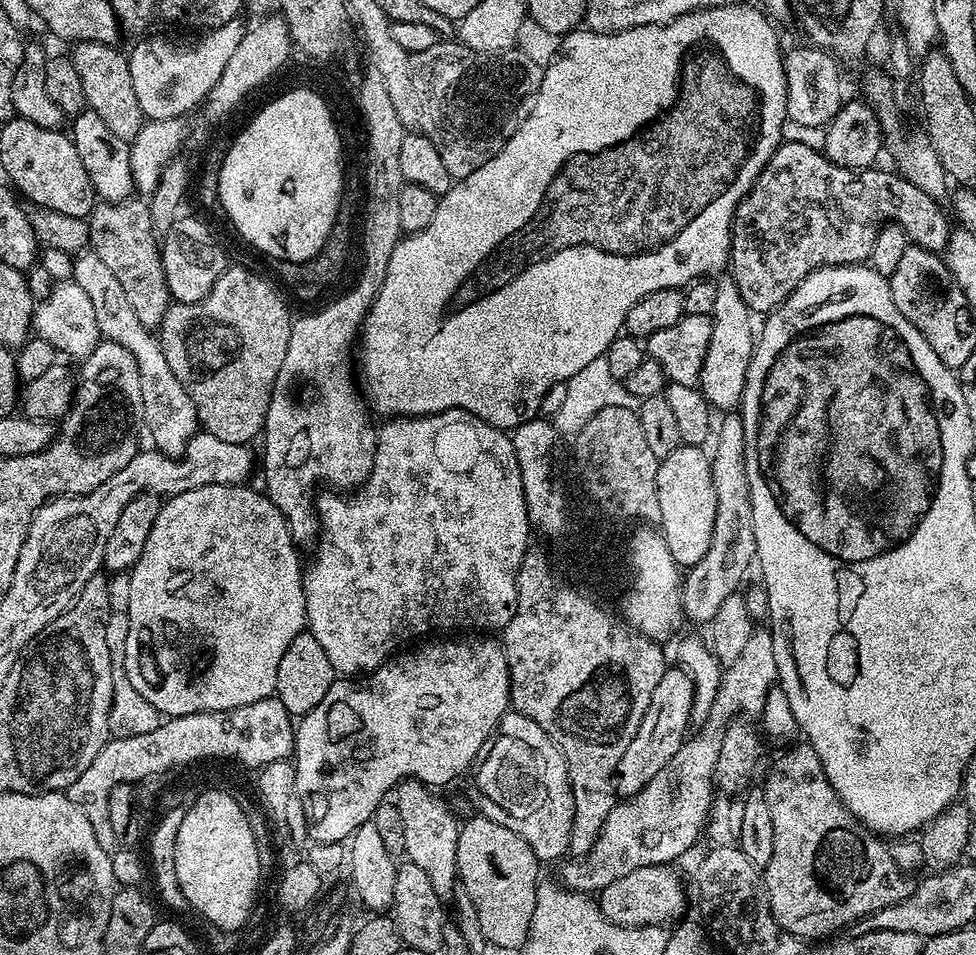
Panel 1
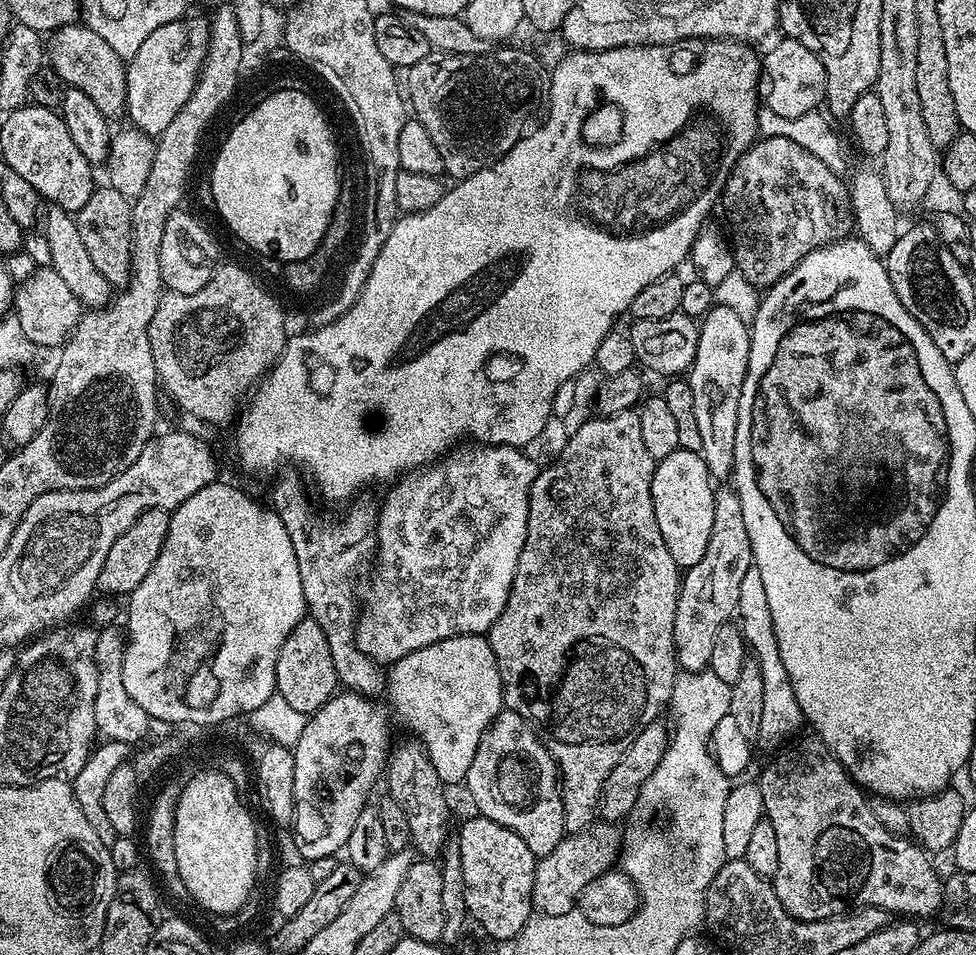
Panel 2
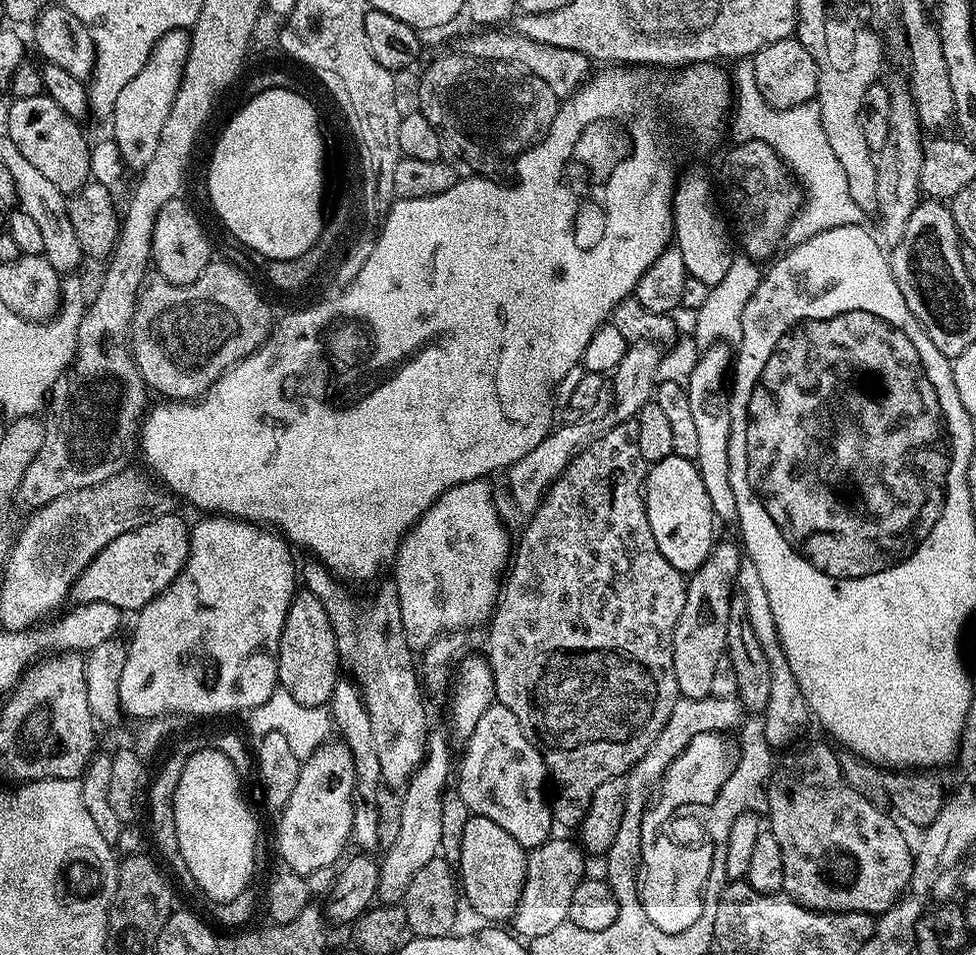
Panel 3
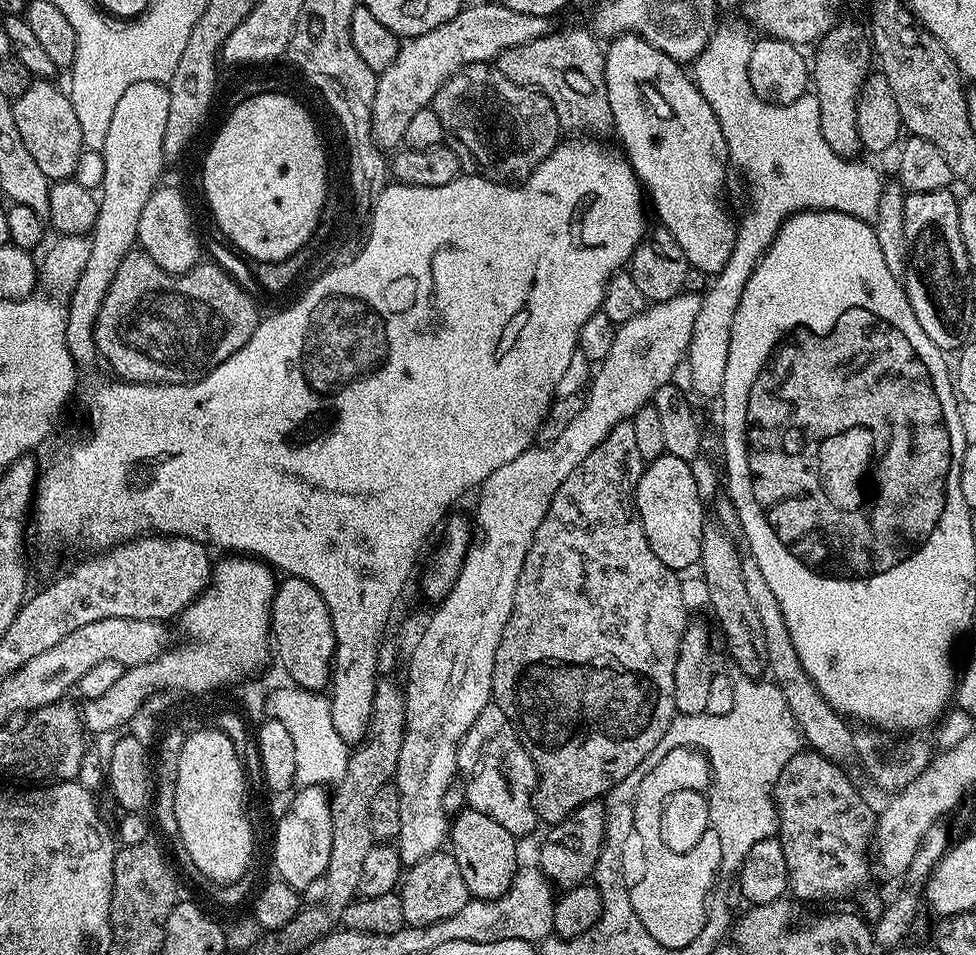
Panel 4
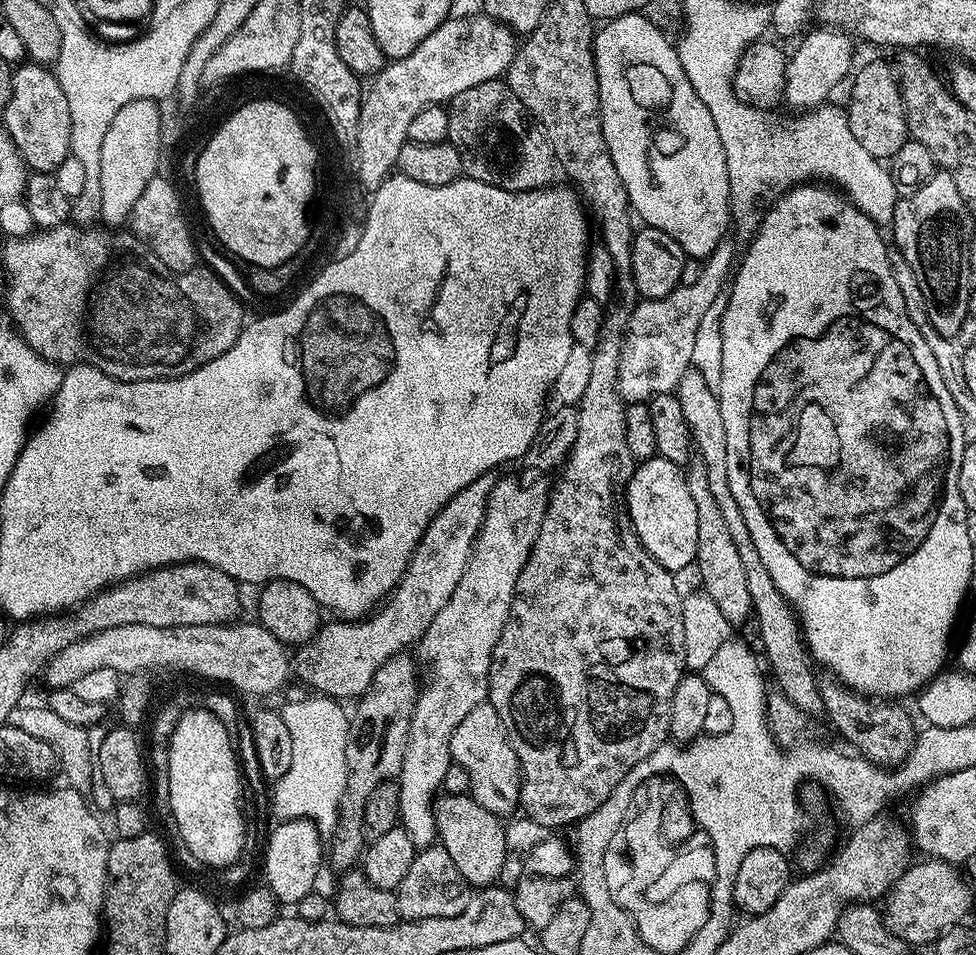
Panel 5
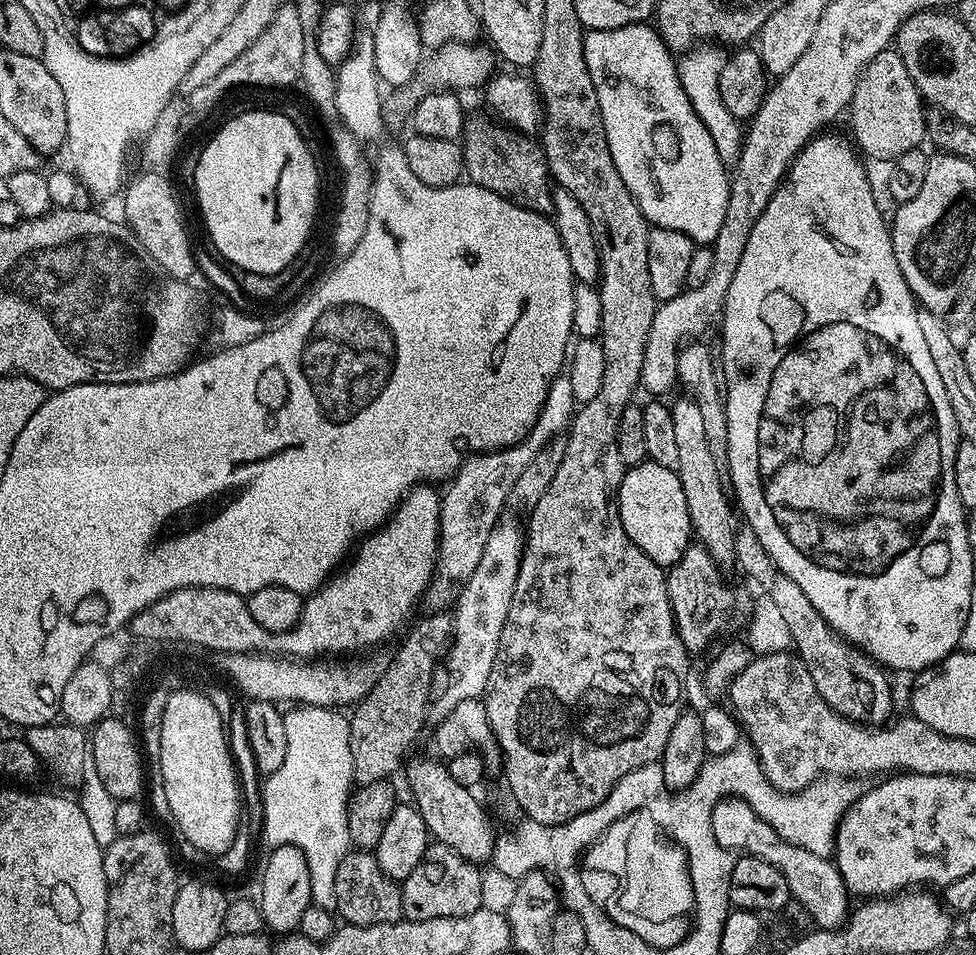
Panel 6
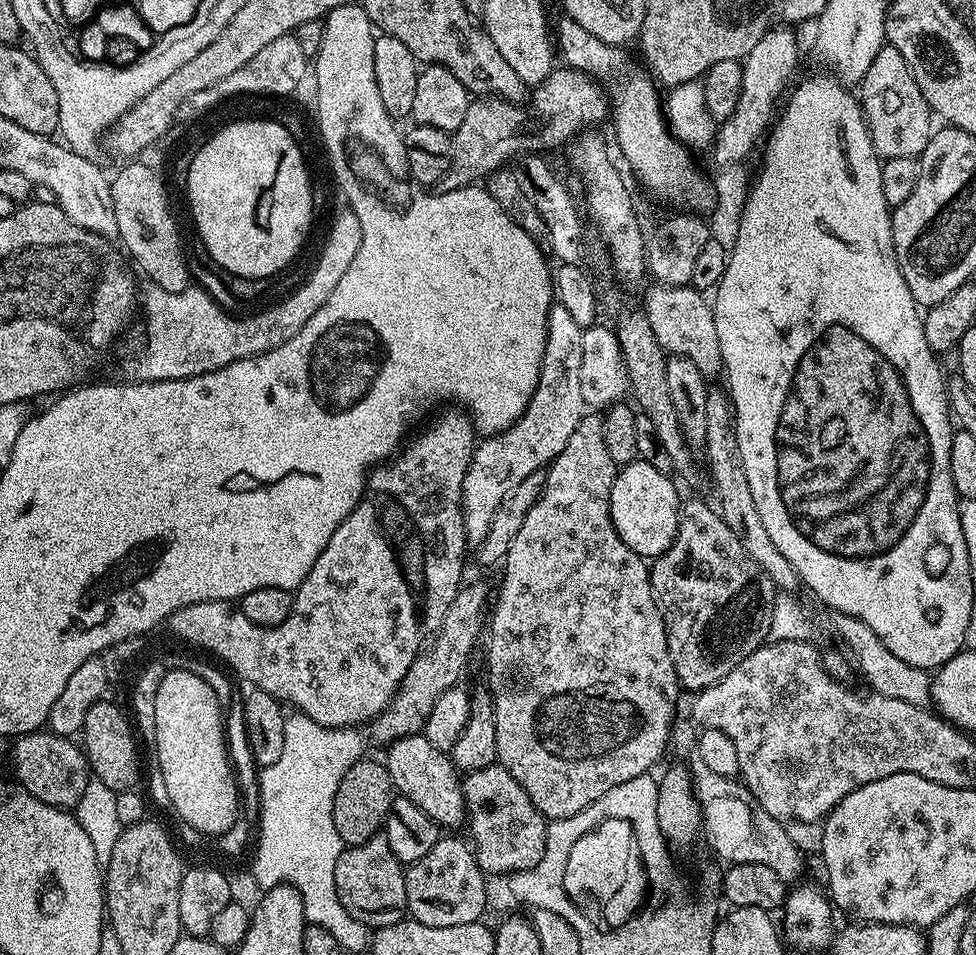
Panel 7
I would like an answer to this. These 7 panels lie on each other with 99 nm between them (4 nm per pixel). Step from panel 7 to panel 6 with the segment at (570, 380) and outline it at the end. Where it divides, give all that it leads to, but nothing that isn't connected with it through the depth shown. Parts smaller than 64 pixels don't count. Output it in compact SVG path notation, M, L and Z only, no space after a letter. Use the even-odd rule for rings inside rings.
M561 374L552 381L538 418L524 439L508 448L500 448L497 452L469 455L461 463L459 470L447 485L449 488L443 489L442 492L440 554L436 558L436 573L433 574L432 582L423 598L423 603L429 604L429 609L447 609L459 596L470 574L474 574L474 569L478 567L478 561L482 559L482 553L486 550L486 542L494 526L505 515L508 495L510 490L514 490L514 482L518 482L522 470L530 466L538 450L571 425L576 407L574 390L570 390L570 378L567 374Z

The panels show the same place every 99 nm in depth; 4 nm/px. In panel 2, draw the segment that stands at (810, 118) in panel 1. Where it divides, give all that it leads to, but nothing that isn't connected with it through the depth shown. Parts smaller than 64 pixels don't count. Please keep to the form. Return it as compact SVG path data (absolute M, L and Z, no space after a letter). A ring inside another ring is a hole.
M780 38L768 53L763 53L759 92L763 107L774 110L774 114L782 118L802 118L802 114L815 112L825 103L826 70L814 50L806 50L797 40Z

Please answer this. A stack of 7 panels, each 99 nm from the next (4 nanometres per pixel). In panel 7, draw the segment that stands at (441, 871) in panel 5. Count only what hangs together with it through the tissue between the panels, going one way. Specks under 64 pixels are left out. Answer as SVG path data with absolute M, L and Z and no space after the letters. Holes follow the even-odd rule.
M445 835L418 862L407 865L404 873L406 882L406 912L411 919L426 926L462 926L475 924L484 912L488 892L484 889L486 874L478 866L475 851L469 841L455 840L455 835Z

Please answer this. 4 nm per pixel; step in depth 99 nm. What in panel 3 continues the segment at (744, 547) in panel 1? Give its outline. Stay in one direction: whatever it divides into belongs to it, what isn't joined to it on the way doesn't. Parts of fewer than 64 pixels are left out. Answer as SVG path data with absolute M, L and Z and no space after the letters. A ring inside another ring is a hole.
M724 540L713 543L712 552L702 562L697 572L687 577L686 606L674 626L672 653L674 654L674 678L678 678L678 690L686 700L704 700L712 695L710 685L718 658L726 654L726 626L730 622L730 591L736 583L742 548L739 543Z

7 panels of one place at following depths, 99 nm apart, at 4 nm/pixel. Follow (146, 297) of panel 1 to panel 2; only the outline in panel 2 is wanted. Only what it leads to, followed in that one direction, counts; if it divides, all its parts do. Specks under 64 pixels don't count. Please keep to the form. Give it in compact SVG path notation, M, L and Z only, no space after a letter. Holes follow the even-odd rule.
M100 186L75 218L78 234L82 234L94 266L102 270L102 278L114 286L127 284L132 275L132 200L112 187Z

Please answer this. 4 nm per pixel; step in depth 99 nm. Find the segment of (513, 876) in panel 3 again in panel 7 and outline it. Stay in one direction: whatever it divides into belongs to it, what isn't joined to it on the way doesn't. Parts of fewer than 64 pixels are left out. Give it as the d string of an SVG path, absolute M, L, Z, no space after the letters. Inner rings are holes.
M422 734L395 740L393 744L387 745L386 752L386 767L392 779L392 787L399 795L414 802L414 806L426 810L426 814L430 814L430 818L434 818L434 822L445 829L456 830L452 828L459 824L461 827L465 823L462 780L449 753L438 750L438 746L432 745Z

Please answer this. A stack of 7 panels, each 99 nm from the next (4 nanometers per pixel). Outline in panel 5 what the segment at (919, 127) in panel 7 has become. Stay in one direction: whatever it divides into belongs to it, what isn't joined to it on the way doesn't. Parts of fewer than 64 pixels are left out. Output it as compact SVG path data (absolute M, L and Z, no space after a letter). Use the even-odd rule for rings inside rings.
M872 60L859 68L860 65L851 77L852 93L848 96L848 104L846 103L850 130L854 133L855 140L868 153L874 154L876 160L888 162L910 139L898 72L884 60Z

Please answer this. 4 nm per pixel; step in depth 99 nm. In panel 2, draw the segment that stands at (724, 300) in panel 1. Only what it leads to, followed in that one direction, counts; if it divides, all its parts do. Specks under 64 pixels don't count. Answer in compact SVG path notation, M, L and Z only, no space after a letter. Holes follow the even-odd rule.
M713 305L701 319L698 351L686 378L693 391L694 415L702 439L701 456L710 477L718 482L727 481L732 475L738 401L749 368L750 340L751 329L745 317L728 306Z

